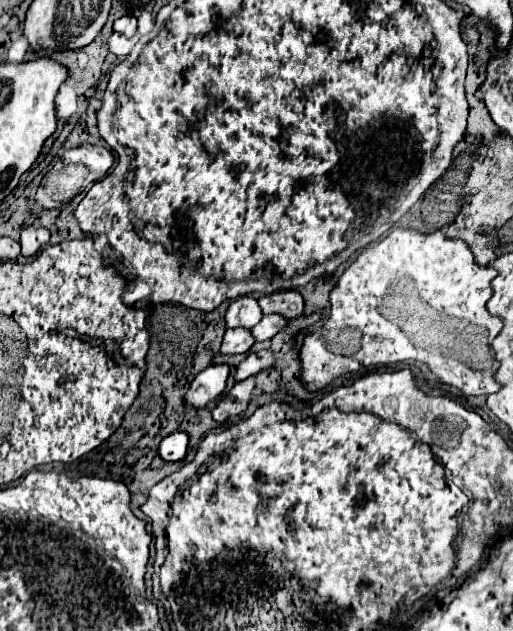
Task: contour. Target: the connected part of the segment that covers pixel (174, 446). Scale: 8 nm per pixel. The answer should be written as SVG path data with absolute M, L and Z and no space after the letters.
M177 430L167 438L163 438L159 446L159 456L167 462L177 462L187 456L187 450L189 450L189 434Z

